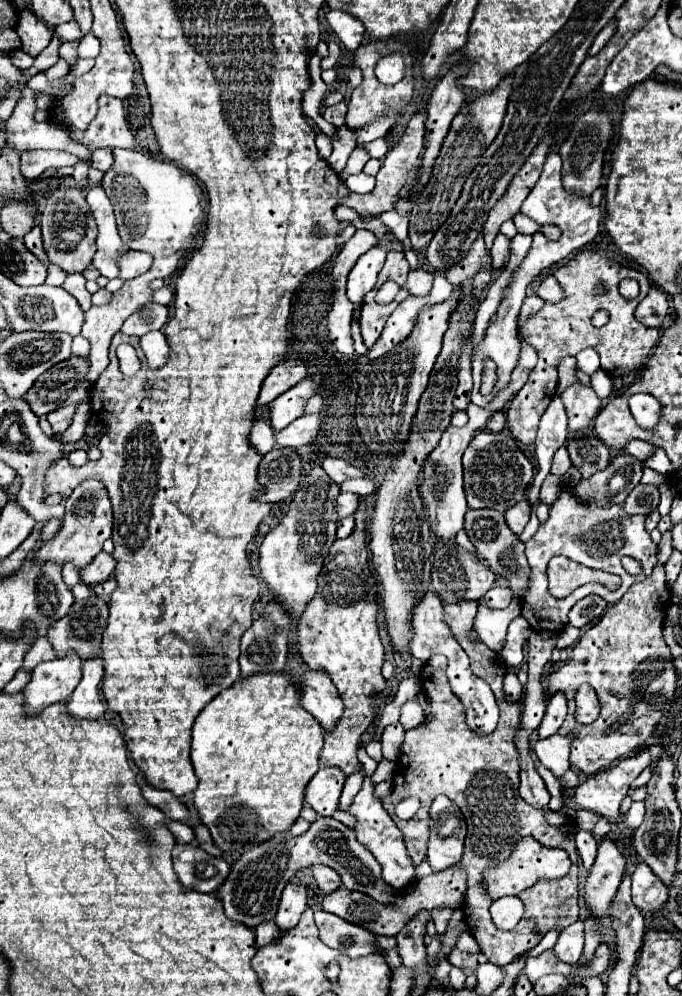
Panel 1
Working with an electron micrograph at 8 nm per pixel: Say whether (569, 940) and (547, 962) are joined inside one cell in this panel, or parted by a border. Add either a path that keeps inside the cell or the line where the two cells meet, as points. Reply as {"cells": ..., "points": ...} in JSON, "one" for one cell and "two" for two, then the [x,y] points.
{"cells":"two","points":[[552,950],[555,953],[555,956],[557,956],[557,958],[560,958],[563,962],[566,962],[568,965],[575,967]]}

